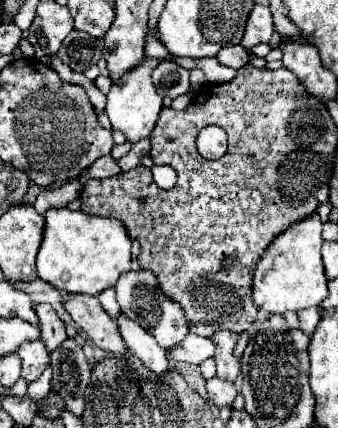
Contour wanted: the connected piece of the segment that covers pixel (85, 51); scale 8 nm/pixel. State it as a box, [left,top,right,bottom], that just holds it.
[58,30,102,72]

